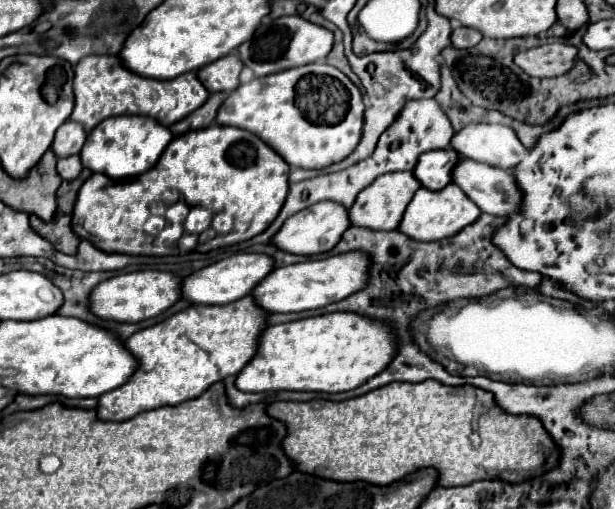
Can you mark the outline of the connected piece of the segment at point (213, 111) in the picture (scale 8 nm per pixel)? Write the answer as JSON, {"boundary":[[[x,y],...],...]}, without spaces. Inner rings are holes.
{"boundary":[[[213,93],[207,103],[203,103],[195,113],[187,115],[183,121],[177,121],[175,125],[171,125],[171,133],[173,137],[179,137],[191,129],[203,129],[207,125],[211,125],[215,121],[215,115],[217,115],[217,109],[219,105],[227,99],[227,93]]]}

